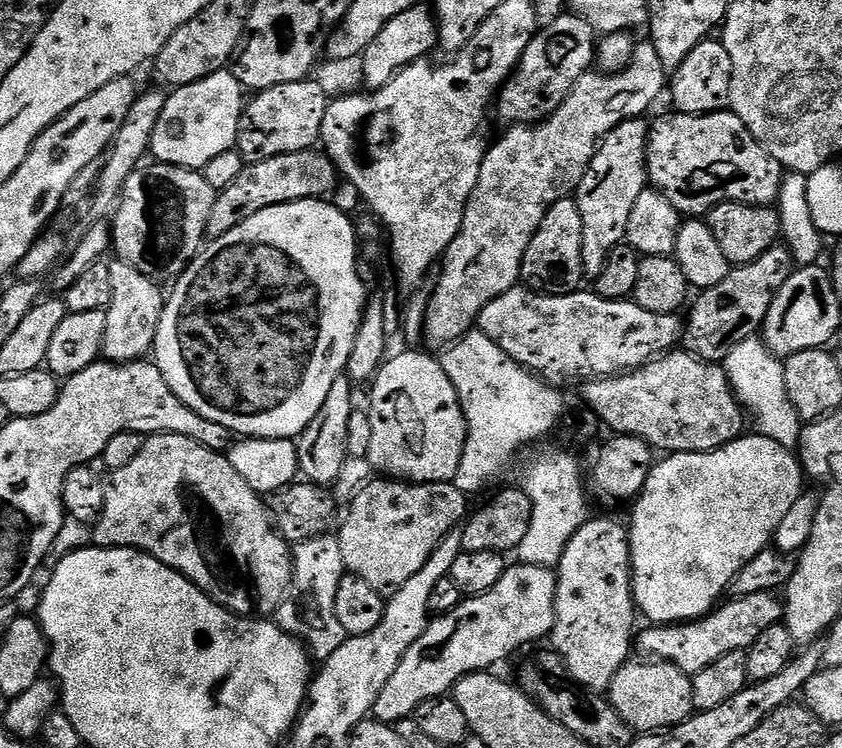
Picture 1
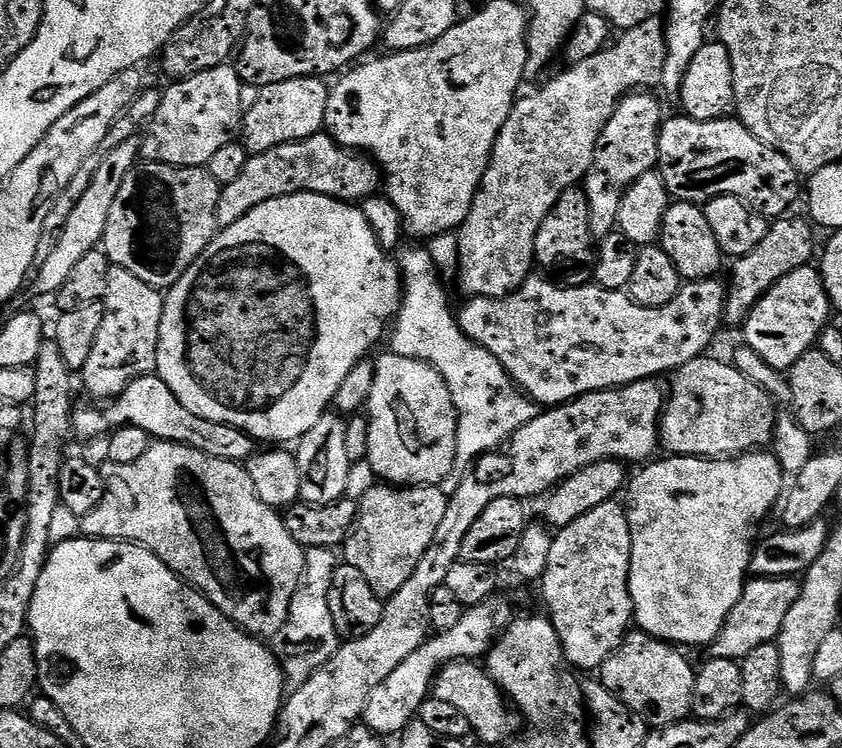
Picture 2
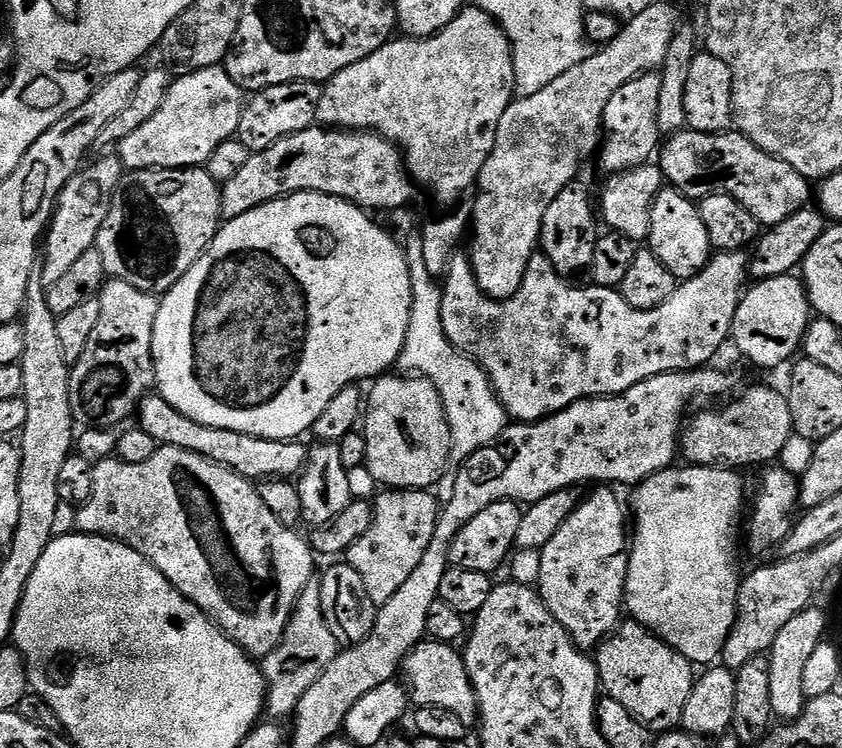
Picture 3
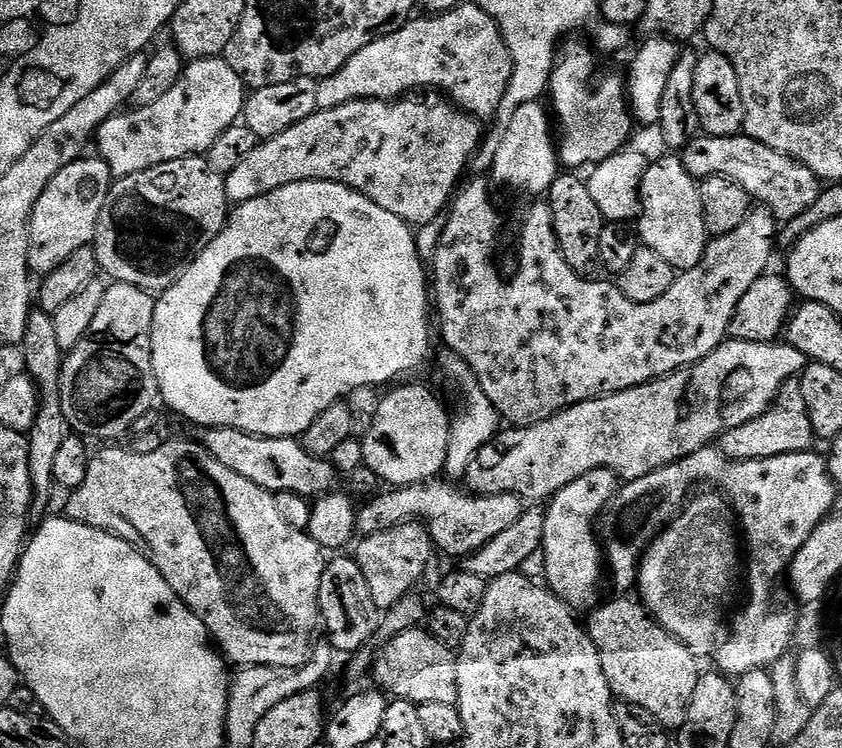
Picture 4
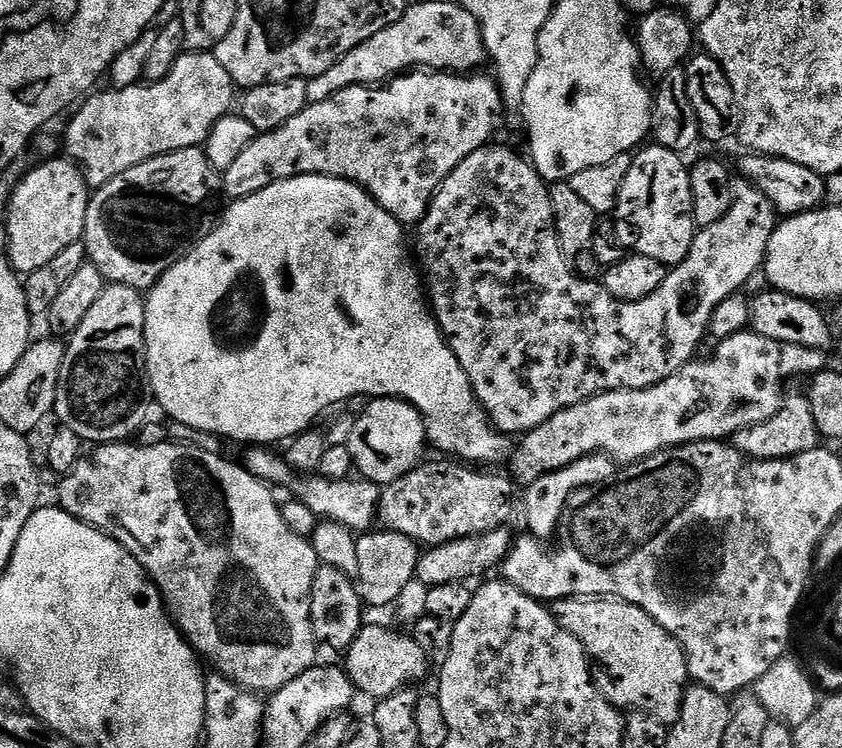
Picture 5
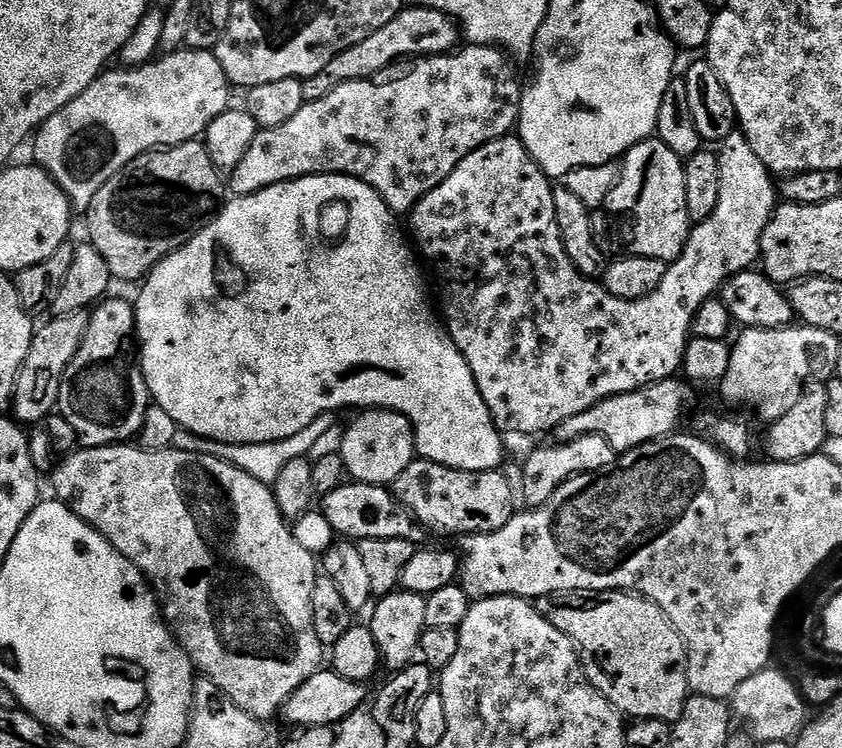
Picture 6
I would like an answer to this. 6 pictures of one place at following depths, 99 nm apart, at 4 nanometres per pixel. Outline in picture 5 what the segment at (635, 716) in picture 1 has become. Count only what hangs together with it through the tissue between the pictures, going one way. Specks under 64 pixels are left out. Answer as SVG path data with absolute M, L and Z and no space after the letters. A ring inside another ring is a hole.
M571 596L565 600L551 601L550 611L567 632L582 642L589 657L598 665L600 690L610 703L621 710L649 712L669 726L676 723L682 714L684 693L690 684L688 656L681 644L669 632L662 630L662 626L658 626L658 622L654 622L646 610L637 604L627 604L625 600Z

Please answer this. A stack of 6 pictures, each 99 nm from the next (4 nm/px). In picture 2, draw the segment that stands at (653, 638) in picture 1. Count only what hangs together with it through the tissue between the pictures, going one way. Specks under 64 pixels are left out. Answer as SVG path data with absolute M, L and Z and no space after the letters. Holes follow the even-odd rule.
M786 576L773 580L770 578L749 579L745 583L742 598L738 598L734 610L730 610L726 618L719 640L715 641L715 655L721 660L740 662L755 647L775 641L782 630L782 622L786 622L786 614L790 614L790 606L794 606L799 593L800 584L795 579Z

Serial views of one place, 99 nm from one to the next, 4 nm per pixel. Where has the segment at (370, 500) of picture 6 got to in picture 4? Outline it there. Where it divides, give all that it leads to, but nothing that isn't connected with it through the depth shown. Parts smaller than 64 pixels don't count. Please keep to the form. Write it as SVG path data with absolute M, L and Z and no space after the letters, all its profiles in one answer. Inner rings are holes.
M205 428L202 435L204 448L211 456L218 458L222 466L234 470L234 474L242 474L246 482L254 482L254 486L262 486L262 490L267 492L289 492L319 498L337 487L336 469L327 459L304 451L299 439L291 436L252 436L233 428Z

